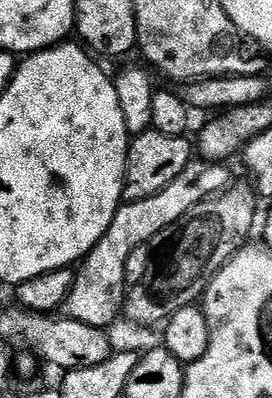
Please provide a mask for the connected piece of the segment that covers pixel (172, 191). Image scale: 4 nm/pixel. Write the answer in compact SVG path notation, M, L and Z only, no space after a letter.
M193 159L186 170L182 170L182 174L178 174L178 178L174 178L174 182L170 182L170 186L166 186L158 194L142 198L138 202L121 203L106 234L79 261L72 277L70 292L62 305L63 315L78 322L86 322L95 328L111 329L111 324L116 319L121 319L126 299L126 258L130 258L134 250L151 242L154 234L163 232L171 224L178 222L178 218L198 206L198 202L221 195L230 184L228 172L224 168L227 167L220 162Z

